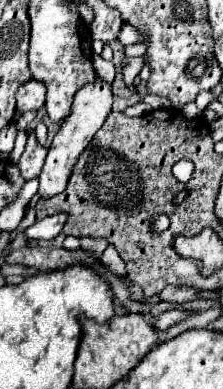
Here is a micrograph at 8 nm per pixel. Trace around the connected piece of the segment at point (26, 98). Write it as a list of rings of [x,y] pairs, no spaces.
[[[27,81],[17,91],[17,111],[25,113],[31,109],[41,109],[45,105],[45,85],[39,81]]]

